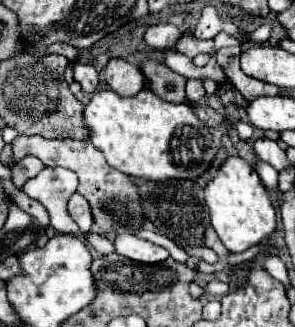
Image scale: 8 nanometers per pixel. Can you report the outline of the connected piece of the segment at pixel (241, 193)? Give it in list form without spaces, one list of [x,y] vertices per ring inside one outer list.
[[[228,156],[222,162],[216,176],[204,188],[204,202],[214,230],[230,252],[244,252],[276,230],[276,210],[270,194],[262,186],[256,170],[240,156]]]

